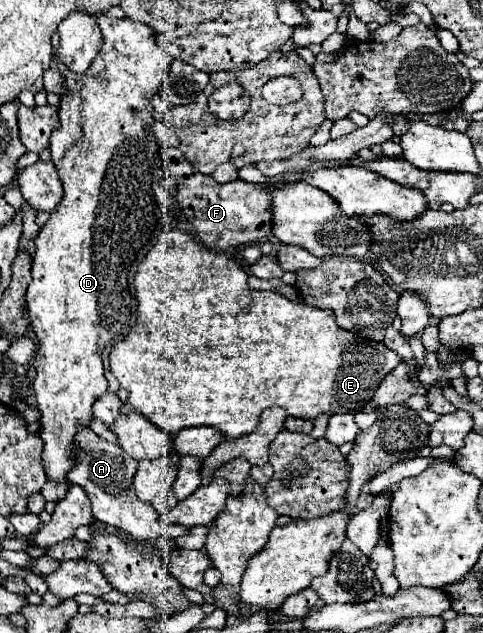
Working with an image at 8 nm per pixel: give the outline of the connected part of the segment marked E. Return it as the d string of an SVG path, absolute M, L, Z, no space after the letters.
M177 229L163 233L157 245L147 253L145 261L139 265L139 271L135 275L135 289L137 289L137 321L129 329L127 337L113 345L113 351L109 355L109 367L111 367L111 373L117 377L119 385L129 391L129 403L135 407L135 411L145 415L161 431L167 431L167 435L173 435L173 437L185 427L213 427L221 431L225 439L237 439L241 435L251 433L257 427L263 409L273 407L273 405L283 407L287 415L291 417L309 419L309 421L317 419L321 413L325 415L359 413L371 401L373 393L377 391L385 375L401 363L401 357L389 347L385 347L383 343L365 341L341 329L333 319L333 311L329 309L317 309L305 303L295 303L275 291L251 291L247 287L247 273L241 269L241 265L233 257L213 253L205 245L201 245L193 235L177 231Z

